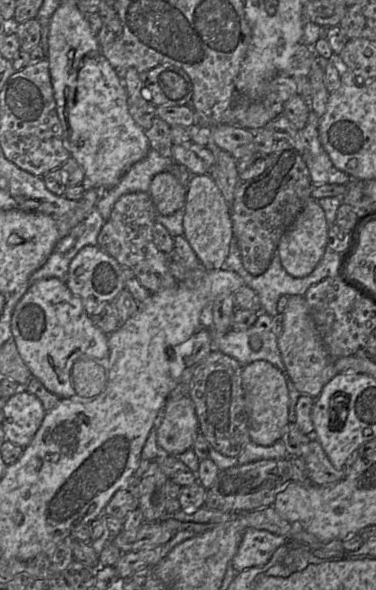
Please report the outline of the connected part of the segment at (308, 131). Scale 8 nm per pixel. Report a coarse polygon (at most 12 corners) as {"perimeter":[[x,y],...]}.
{"perimeter":[[310,109],[302,129],[304,160],[313,184],[346,185],[318,132]]}

